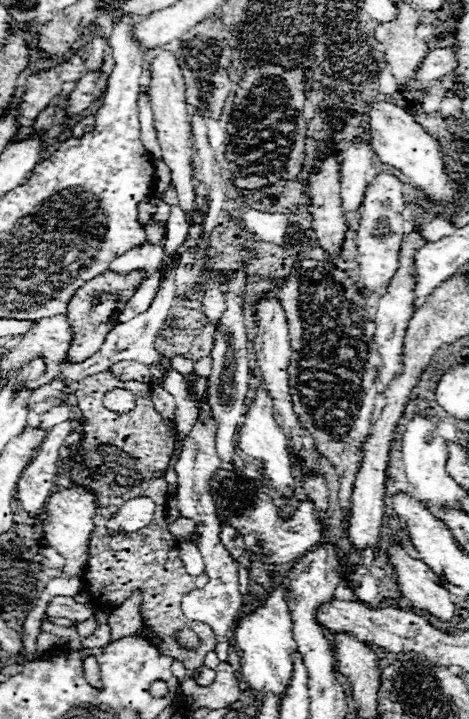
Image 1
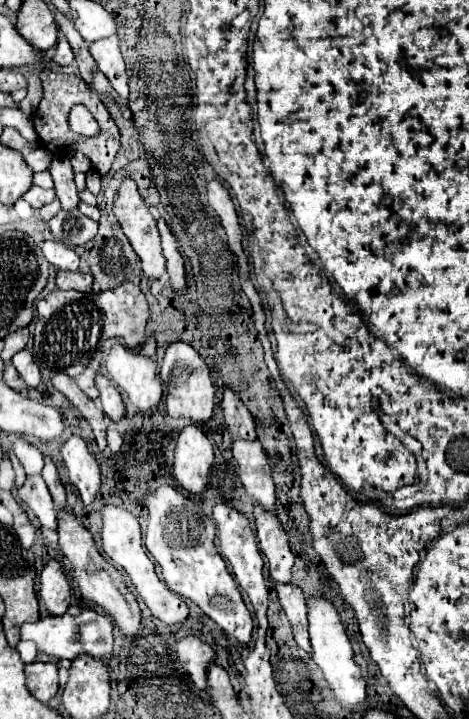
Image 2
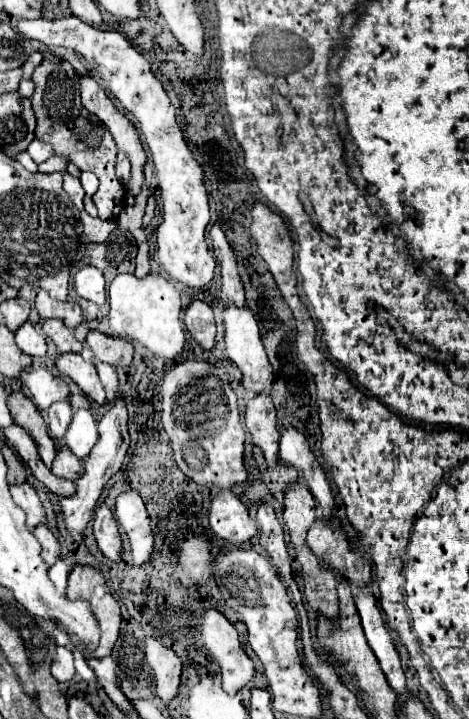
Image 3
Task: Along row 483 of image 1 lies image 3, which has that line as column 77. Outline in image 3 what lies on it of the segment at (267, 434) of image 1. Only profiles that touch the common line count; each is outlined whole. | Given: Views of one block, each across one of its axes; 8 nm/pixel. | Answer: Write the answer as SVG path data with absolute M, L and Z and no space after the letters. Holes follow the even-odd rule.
M84 266L74 274L74 290L80 298L86 298L94 304L102 304L106 300L104 276L94 266Z

